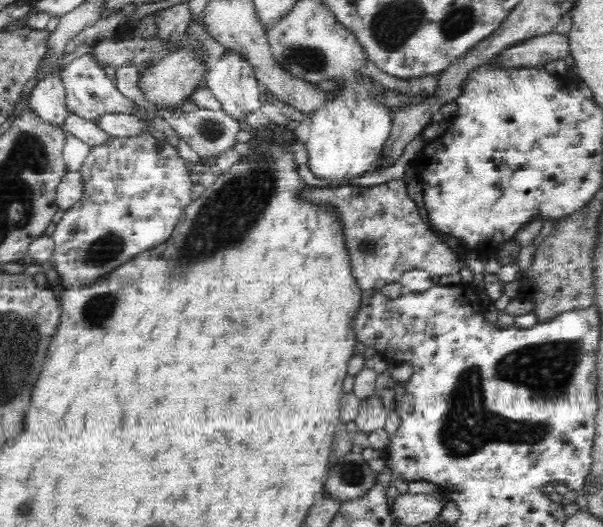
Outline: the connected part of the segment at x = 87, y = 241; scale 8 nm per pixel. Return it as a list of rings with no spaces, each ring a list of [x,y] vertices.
[[[149,133],[116,137],[108,144],[92,146],[80,173],[84,195],[78,204],[64,212],[63,218],[57,223],[51,235],[54,247],[49,261],[46,264],[24,262],[24,274],[31,277],[39,273],[46,274],[52,266],[64,290],[72,287],[72,283],[78,287],[84,287],[84,283],[92,285],[139,253],[168,241],[180,214],[193,201],[191,194],[194,184],[191,181],[190,166],[168,142],[163,149],[158,149],[156,139]]]

